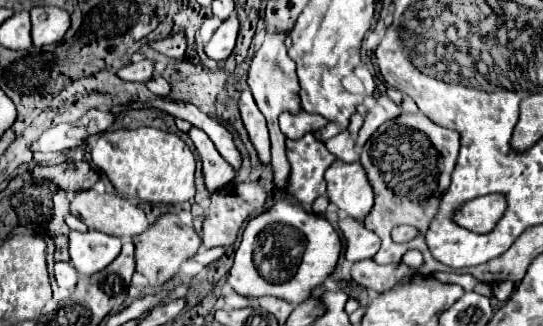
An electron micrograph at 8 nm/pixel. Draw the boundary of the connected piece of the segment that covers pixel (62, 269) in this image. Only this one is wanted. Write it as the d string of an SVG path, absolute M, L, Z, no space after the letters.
M56 262L54 264L54 276L58 286L71 286L72 291L78 281L75 268L66 262Z

